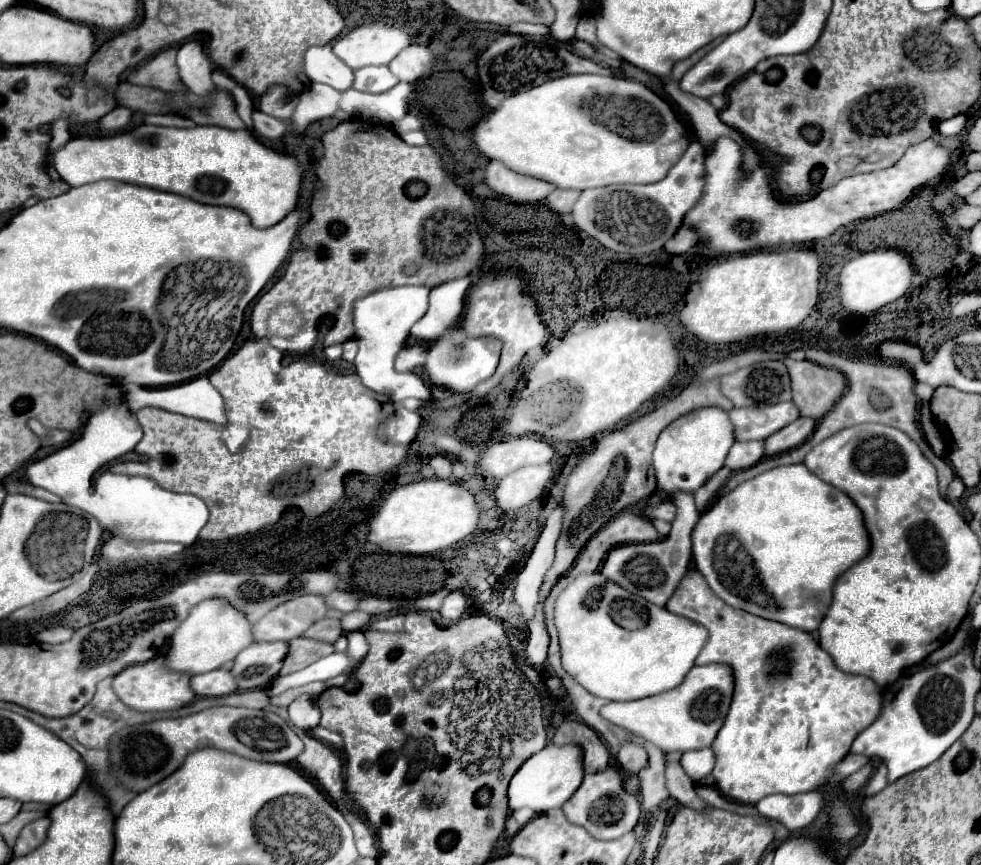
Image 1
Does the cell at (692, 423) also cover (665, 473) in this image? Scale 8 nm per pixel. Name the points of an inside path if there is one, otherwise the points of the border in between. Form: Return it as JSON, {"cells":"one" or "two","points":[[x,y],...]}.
{"cells":"one","points":[[676,444]]}

